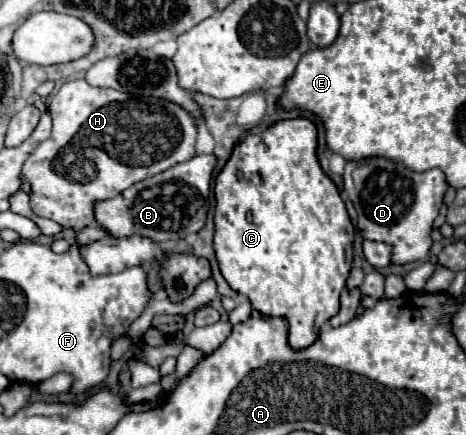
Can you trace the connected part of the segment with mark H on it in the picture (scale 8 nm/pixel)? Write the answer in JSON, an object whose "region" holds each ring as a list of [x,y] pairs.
{"region":[[[86,80],[66,82],[48,106],[54,128],[52,136],[42,142],[32,156],[24,162],[22,174],[30,182],[30,206],[36,216],[50,218],[62,228],[84,228],[94,222],[92,206],[98,200],[114,198],[130,188],[134,182],[152,178],[178,162],[186,162],[196,156],[196,124],[194,118],[178,104],[162,98],[134,98],[112,88],[94,88]]]}

